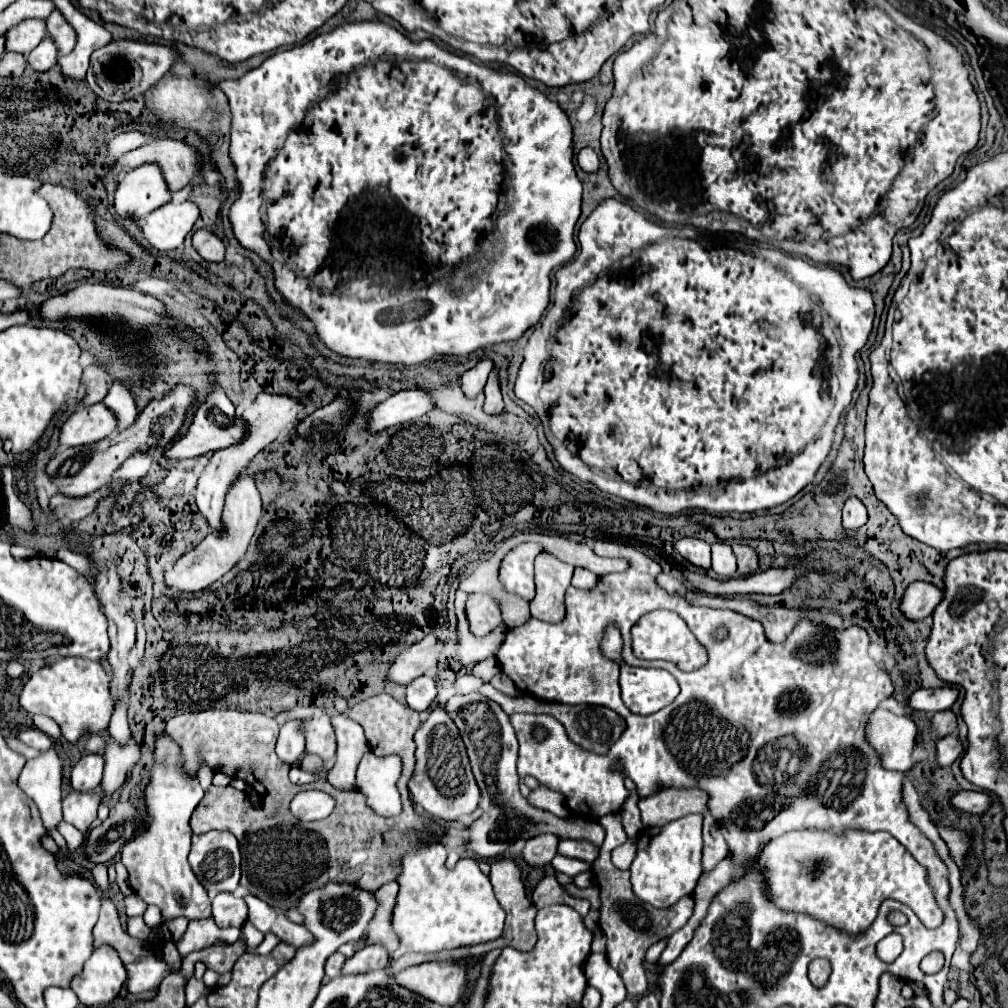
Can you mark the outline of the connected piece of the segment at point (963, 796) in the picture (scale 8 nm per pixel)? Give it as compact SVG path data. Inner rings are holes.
M959 792L953 796L951 804L959 810L965 810L965 812L973 812L973 814L983 814L991 808L991 798L985 794L985 792Z

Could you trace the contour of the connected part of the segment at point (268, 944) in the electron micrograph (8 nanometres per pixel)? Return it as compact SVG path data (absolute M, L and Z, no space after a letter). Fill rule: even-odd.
M265 934L263 942L257 946L257 948L247 948L249 954L269 954L281 940L275 936L275 934Z

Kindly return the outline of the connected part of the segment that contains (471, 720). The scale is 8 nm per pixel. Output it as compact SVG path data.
M479 692L453 696L445 702L445 712L451 716L459 734L465 742L473 774L481 788L481 808L483 816L473 824L469 852L477 856L499 856L517 840L529 840L539 834L555 834L559 838L587 838L593 844L603 844L604 828L594 820L586 818L557 818L551 812L531 806L531 802L519 792L519 776L517 776L517 736L513 726L509 724L509 716L501 710L499 704L485 698Z

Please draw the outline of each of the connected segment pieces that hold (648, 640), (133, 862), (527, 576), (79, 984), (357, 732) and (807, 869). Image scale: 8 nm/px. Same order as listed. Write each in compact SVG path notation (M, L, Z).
M653 610L633 626L633 652L637 658L643 660L657 660L657 658L671 660L681 670L697 670L707 662L705 648L691 634L685 620L681 620L677 612L669 612L669 610Z
M157 736L151 782L145 788L149 826L123 846L121 862L129 870L133 892L147 904L157 906L163 922L171 922L179 916L187 920L207 920L211 916L211 900L187 862L193 834L189 828L189 818L203 794L205 792L199 786L199 780L183 772L179 746L167 736Z
M533 542L517 544L507 552L499 568L499 582L505 592L515 594L527 602L533 600L535 596L533 562L539 552L543 552L541 544L533 544Z
M101 946L85 962L83 972L73 978L71 988L81 1004L97 1006L117 998L125 980L127 972L117 952L109 946Z
M345 714L333 716L333 728L337 736L337 760L327 774L331 786L339 790L355 788L355 772L361 756L369 750L361 724Z
M845 828L845 832L841 834L819 830L787 832L785 836L775 838L763 846L761 854L757 856L757 870L759 874L763 874L763 880L767 882L767 898L777 908L785 912L809 914L811 918L827 924L829 928L841 930L849 936L859 936L859 932L863 933L875 920L879 904L887 898L905 902L927 928L940 926L945 918L933 896L933 886L929 884L925 868L921 868L921 864L913 860L911 852L903 848L903 844L887 832L865 832L853 828Z

